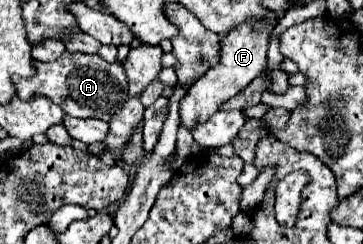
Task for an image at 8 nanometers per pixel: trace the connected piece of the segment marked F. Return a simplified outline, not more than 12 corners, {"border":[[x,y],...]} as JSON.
{"border":[[241,24],[181,100],[189,132],[267,70],[269,34]]}

